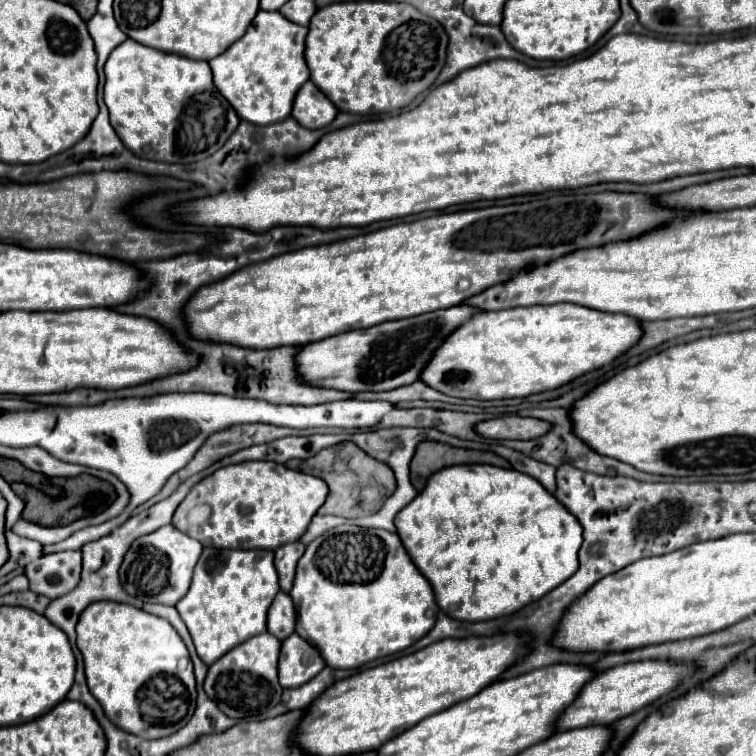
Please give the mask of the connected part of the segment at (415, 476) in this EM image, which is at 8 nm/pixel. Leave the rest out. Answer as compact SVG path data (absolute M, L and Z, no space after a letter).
M424 440L418 444L416 454L410 464L410 474L416 490L422 490L424 480L434 474L440 468L446 468L450 464L496 464L500 468L510 468L510 464L500 458L494 452L478 452L478 450L464 450L464 448L452 448L442 442Z

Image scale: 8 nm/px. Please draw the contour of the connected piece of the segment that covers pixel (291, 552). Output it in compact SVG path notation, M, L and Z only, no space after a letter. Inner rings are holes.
M290 542L290 544L280 546L274 552L276 554L274 566L280 574L280 588L284 592L290 592L290 588L292 588L292 582L294 582L294 576L296 576L296 564L302 558L304 550L306 550L306 546L302 542Z

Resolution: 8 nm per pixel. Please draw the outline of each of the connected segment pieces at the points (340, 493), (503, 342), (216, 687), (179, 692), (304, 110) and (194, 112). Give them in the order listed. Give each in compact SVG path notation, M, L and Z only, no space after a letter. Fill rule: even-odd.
M346 440L334 448L326 448L318 452L316 456L308 460L290 460L286 464L288 468L308 472L312 476L322 478L330 494L324 502L324 506L318 510L318 514L332 514L332 516L342 516L342 518L362 518L378 512L384 504L384 500L396 490L396 478L394 472L388 464L364 454L360 446L356 446L352 440Z
M552 304L552 306L528 306L478 314L474 322L466 322L462 330L456 330L446 338L446 346L434 354L434 362L426 366L422 380L440 390L442 394L456 398L476 400L502 400L502 398L526 398L530 394L556 390L592 370L598 370L618 356L628 352L642 340L642 322L626 314L602 314L578 304Z
M262 632L236 646L208 668L204 692L230 718L242 720L248 716L258 716L280 704L282 686L278 682L278 656L280 640L270 632Z
M96 602L82 612L76 634L76 646L84 656L88 688L116 728L146 740L156 740L176 734L186 726L196 708L192 662L186 644L166 620L130 604ZM166 676L178 678L180 686L168 686L168 682L162 686ZM158 678L160 682L152 682ZM166 700L168 704L176 704L174 712L168 710L168 720L164 718L166 712L160 710L160 706L166 706Z
M308 80L296 94L294 108L292 108L292 118L310 130L324 128L336 118L338 110L328 98Z
M128 38L118 48L114 48L104 72L104 102L110 110L110 124L114 126L118 138L140 158L168 164L194 164L206 160L224 146L224 142L240 124L240 118L230 102L212 84L212 70L204 60L190 60L186 56L160 52Z

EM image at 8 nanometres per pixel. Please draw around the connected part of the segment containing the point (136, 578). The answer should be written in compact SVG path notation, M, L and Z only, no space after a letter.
M168 524L158 528L152 534L140 536L130 550L124 556L124 562L120 566L120 582L122 588L140 602L152 602L152 604L164 604L164 606L176 606L178 600L182 600L188 592L192 570L200 558L202 544L184 532L180 532L176 526Z

